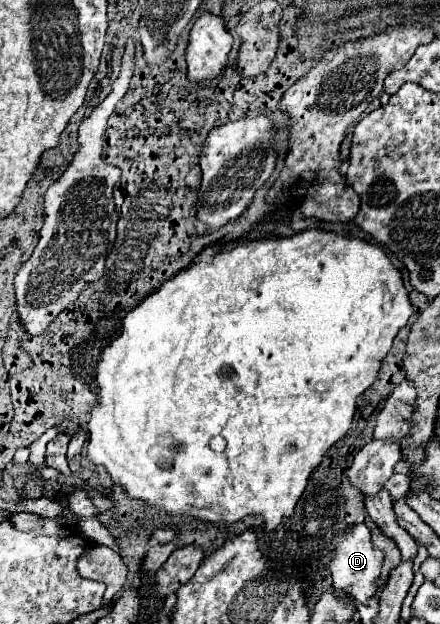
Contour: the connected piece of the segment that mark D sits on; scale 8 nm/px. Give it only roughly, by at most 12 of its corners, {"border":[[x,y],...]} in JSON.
{"border":[[365,524],[345,528],[333,584],[367,604],[381,592],[383,552]]}

